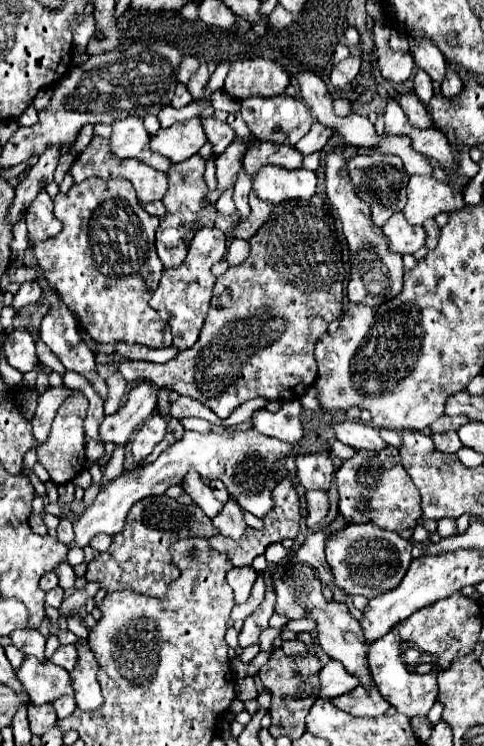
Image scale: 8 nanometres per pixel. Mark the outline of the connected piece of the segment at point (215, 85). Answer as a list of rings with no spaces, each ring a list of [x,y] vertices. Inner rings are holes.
[[[219,63],[217,65],[216,70],[210,76],[210,80],[206,87],[205,93],[203,94],[203,97],[197,99],[197,101],[208,99],[214,91],[223,87],[224,80],[228,74],[230,66],[231,63]]]

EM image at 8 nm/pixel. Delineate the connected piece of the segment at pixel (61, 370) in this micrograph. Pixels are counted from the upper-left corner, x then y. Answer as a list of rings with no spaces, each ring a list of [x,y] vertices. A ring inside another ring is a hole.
[[[36,335],[36,353],[41,363],[59,373],[61,376],[64,375],[66,371],[65,367],[62,365],[56,355],[41,340],[39,335]]]

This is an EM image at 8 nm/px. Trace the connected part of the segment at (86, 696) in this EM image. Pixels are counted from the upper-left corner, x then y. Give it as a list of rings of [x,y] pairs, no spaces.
[[[81,641],[77,645],[79,651],[79,661],[77,667],[71,673],[73,679],[73,689],[75,689],[75,701],[77,707],[93,713],[103,705],[103,695],[101,695],[101,687],[97,683],[97,661],[93,651],[87,647],[87,641]]]

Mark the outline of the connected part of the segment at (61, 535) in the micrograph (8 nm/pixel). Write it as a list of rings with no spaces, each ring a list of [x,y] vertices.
[[[61,517],[59,519],[59,527],[57,527],[57,541],[65,545],[69,545],[74,540],[74,531],[69,517]]]

